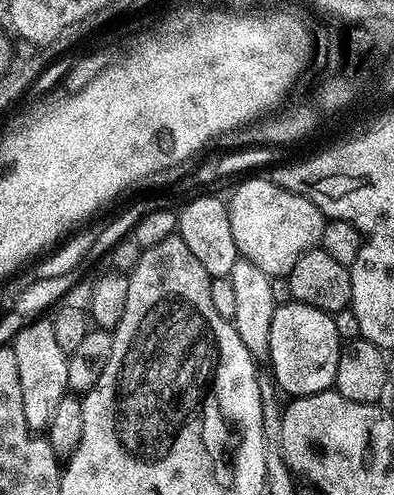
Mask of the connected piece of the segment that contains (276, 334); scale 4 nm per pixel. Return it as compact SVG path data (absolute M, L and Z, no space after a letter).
M294 300L276 306L269 328L269 369L284 395L316 394L335 385L341 339L332 315Z

